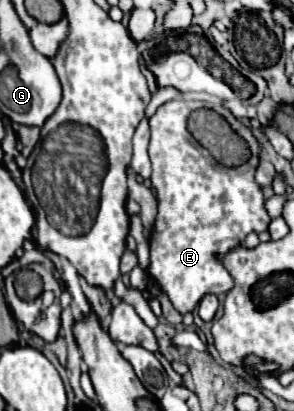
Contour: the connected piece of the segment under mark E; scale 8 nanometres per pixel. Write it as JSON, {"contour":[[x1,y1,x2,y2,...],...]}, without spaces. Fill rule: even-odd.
{"contour":[[191,95,191,102,180,102,176,98,162,104,156,114,150,118,150,128,152,128,152,140,150,140,150,160,152,160,152,186,156,190,158,198,158,216,154,222,152,238,150,238,150,276,156,280,156,284,162,288,162,292,170,298,172,306,184,316,186,312,192,312,200,298,206,294,226,294,232,286,234,280,228,274,228,270,222,264,222,256,214,254,226,254,228,250,240,246,240,242,246,238,250,232,264,232,270,224,270,216,264,210,264,196,260,186,254,180,254,172,258,166,258,156,260,156,260,142,252,136,250,128,242,126,230,110,226,110,220,102,213,101,208,95,203,97],[199,108,211,109,218,112,230,126,232,130,248,144,250,148,250,158,240,166,240,168,228,168,222,166,214,160,214,156,194,140,194,136,188,130,188,117,192,110]]}

